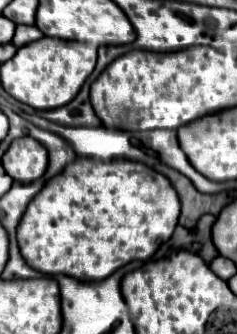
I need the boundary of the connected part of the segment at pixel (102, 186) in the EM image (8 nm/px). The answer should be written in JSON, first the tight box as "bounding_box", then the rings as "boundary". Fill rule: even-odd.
{"bounding_box":[16,157,180,281],"boundary":[[[78,157],[30,201],[18,223],[16,239],[32,269],[98,281],[134,259],[150,259],[172,237],[178,215],[180,203],[174,187],[144,163]]]}

